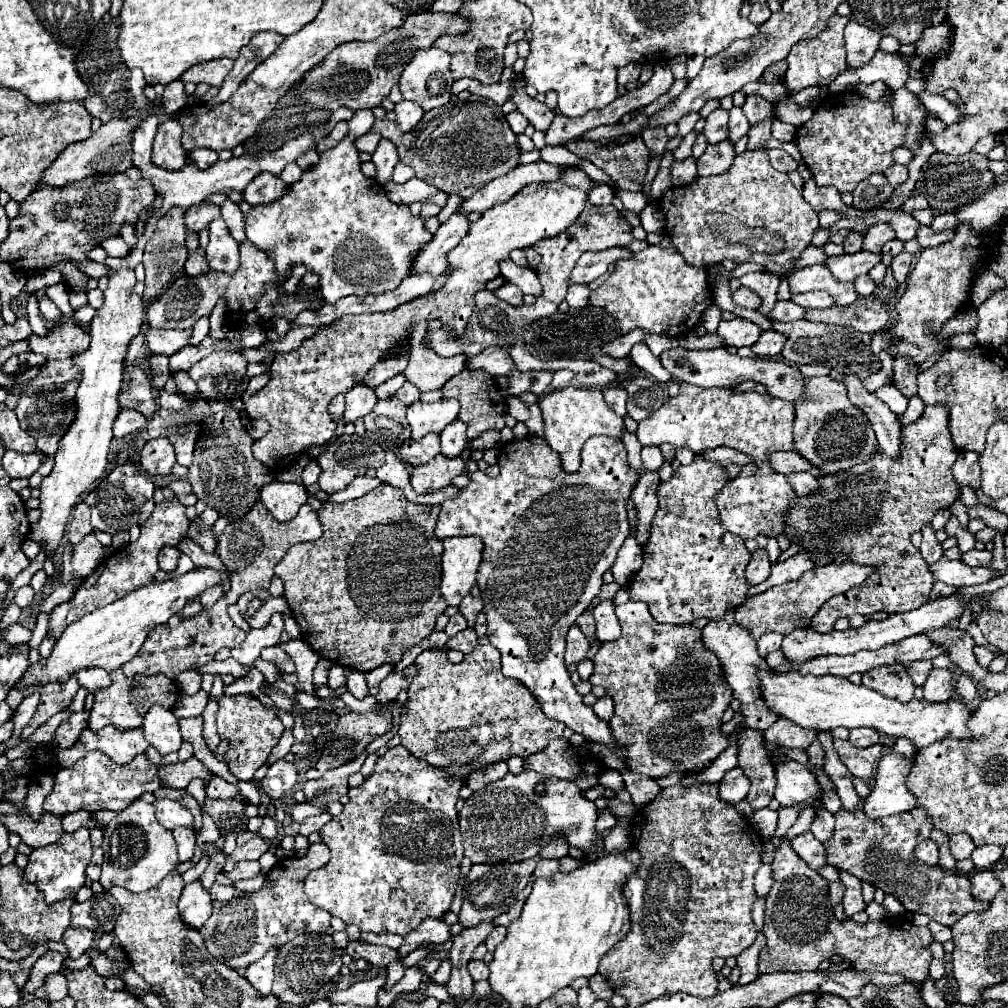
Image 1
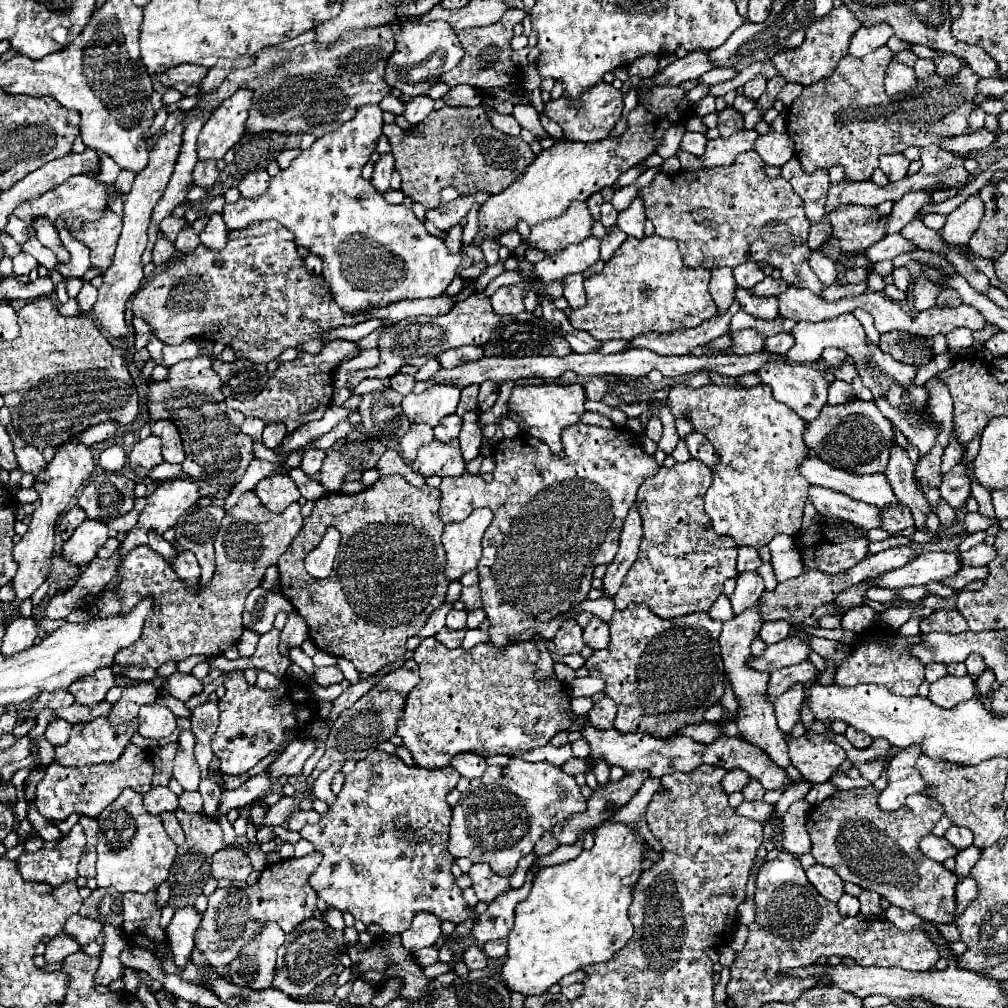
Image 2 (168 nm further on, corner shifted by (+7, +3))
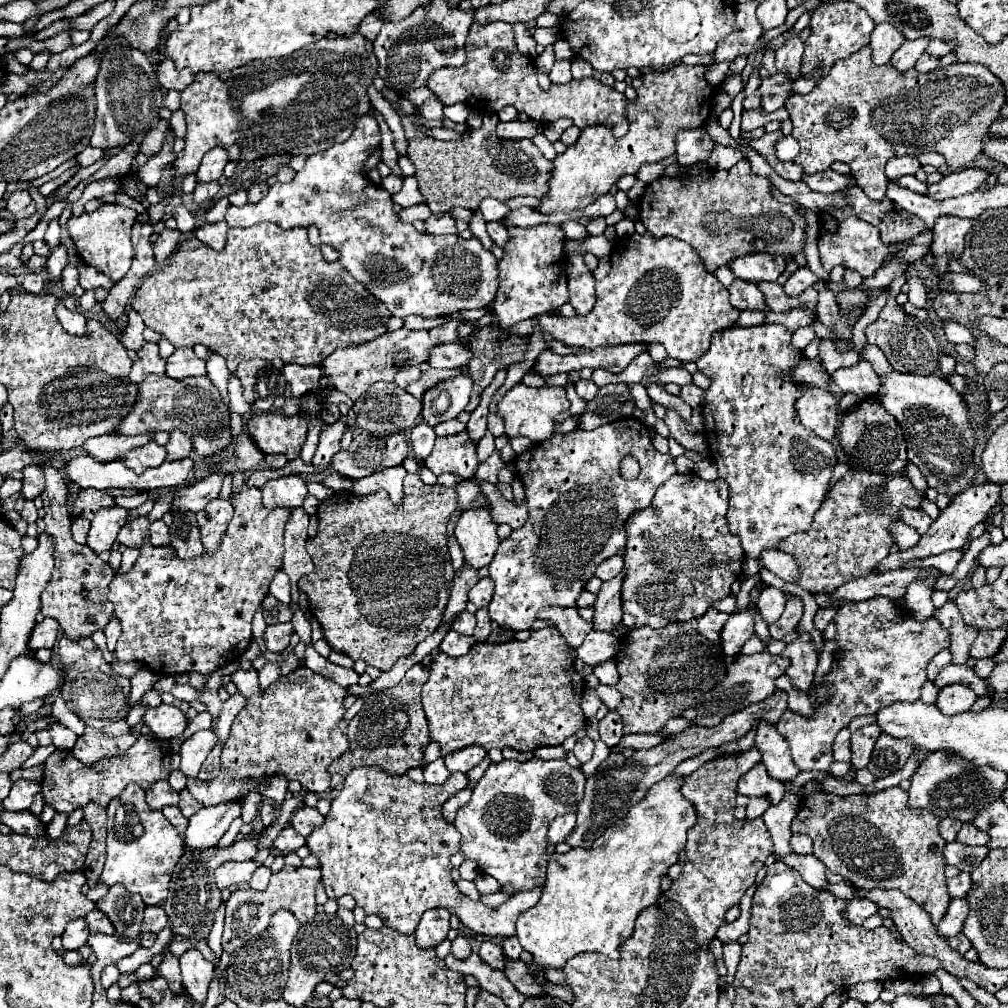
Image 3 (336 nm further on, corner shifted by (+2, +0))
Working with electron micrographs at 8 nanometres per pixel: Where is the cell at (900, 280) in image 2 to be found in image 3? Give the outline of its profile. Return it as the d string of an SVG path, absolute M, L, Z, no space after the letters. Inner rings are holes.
M910 278L908 286L910 286L910 292L908 292L910 304L914 304L916 308L924 308L924 304L926 304L926 288L924 288L922 280L920 278Z

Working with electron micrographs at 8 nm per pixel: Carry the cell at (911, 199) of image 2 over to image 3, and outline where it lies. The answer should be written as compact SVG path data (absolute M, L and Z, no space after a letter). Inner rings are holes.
M964 168L964 170L952 172L952 174L944 176L940 182L932 184L930 190L928 190L928 196L946 200L946 198L956 198L956 196L962 196L962 194L982 190L988 174L990 172L984 170L984 168Z

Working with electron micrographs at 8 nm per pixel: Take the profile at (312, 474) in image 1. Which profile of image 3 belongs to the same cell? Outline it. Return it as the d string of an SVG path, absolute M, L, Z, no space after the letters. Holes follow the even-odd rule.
M334 422L330 426L324 426L322 428L322 434L320 434L320 444L318 444L318 450L312 458L312 464L320 470L324 470L332 456L340 450L340 440L344 436L344 428L348 428L346 422Z

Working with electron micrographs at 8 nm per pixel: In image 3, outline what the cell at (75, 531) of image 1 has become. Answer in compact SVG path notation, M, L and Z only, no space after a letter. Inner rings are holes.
M74 518L74 522L72 522L72 538L78 544L86 544L88 530L90 530L90 522L86 518Z

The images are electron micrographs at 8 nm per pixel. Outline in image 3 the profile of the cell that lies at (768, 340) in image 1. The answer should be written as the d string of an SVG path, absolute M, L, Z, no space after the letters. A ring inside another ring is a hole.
M812 326L798 328L798 330L794 332L794 336L792 336L792 346L798 348L798 350L804 350L804 348L814 340L814 338L818 338L818 336L816 336L816 332L814 332Z

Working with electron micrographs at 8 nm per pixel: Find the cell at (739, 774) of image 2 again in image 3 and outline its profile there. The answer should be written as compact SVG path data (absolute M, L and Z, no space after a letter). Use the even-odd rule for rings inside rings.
M756 764L750 772L746 772L740 782L738 782L738 794L744 794L748 798L752 796L762 796L762 798L768 798L770 804L778 804L786 790L784 790L784 784L770 778L766 768L762 764Z

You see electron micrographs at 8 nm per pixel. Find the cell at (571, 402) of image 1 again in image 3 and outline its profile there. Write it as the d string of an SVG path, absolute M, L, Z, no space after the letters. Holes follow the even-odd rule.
M516 384L514 388L510 388L504 398L498 402L498 410L496 414L504 420L506 426L506 436L514 438L514 436L526 436L532 442L542 442L546 438L552 436L554 432L554 422L552 418L564 410L570 408L570 402L566 398L564 388L558 386L542 386L542 388L532 388L532 386L524 386L524 384Z

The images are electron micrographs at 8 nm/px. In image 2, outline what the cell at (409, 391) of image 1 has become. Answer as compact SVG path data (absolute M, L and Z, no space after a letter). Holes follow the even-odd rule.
M397 373L397 375L393 375L393 377L391 377L389 385L391 385L397 393L401 393L401 395L409 395L409 393L411 393L411 389L413 389L413 385L415 385L415 379L413 379L411 375Z

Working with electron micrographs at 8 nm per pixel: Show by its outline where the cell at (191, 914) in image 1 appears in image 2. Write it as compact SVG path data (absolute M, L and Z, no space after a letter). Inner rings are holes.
M195 907L177 909L173 919L167 925L167 937L173 947L173 961L177 965L185 965L187 957L193 951L193 933L201 923L201 913Z

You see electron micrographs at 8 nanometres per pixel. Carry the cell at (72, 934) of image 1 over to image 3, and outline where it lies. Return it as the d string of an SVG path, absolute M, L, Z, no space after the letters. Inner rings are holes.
M94 910L86 916L88 924L90 924L90 932L96 934L96 932L102 932L102 934L114 934L114 926L110 924L108 916L104 916L104 912L100 910Z

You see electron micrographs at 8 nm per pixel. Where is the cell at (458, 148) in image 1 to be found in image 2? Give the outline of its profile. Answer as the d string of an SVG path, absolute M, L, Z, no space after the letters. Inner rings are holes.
M483 105L433 109L429 117L425 117L425 121L421 121L411 129L401 129L395 123L383 125L383 135L391 143L391 153L397 161L395 169L403 177L401 191L427 209L439 203L439 193L445 187L455 187L459 193L473 193L473 191L489 191L493 195L501 193L513 181L521 179L521 173L525 171L525 167L535 159L529 145L521 141L521 137L509 137L499 129L493 129L493 125L489 125L489 117Z

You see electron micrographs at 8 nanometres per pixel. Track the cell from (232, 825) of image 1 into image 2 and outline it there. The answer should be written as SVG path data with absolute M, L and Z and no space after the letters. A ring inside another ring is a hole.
M185 791L181 797L179 797L179 807L185 809L187 813L201 813L203 811L203 801L201 801L201 795L197 791Z

